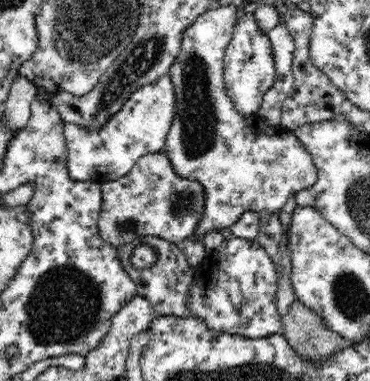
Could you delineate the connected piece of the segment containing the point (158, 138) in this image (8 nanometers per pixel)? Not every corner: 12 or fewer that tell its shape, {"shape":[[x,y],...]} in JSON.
{"shape":[[173,81],[131,93],[101,128],[64,123],[69,176],[104,183],[163,152]]}

